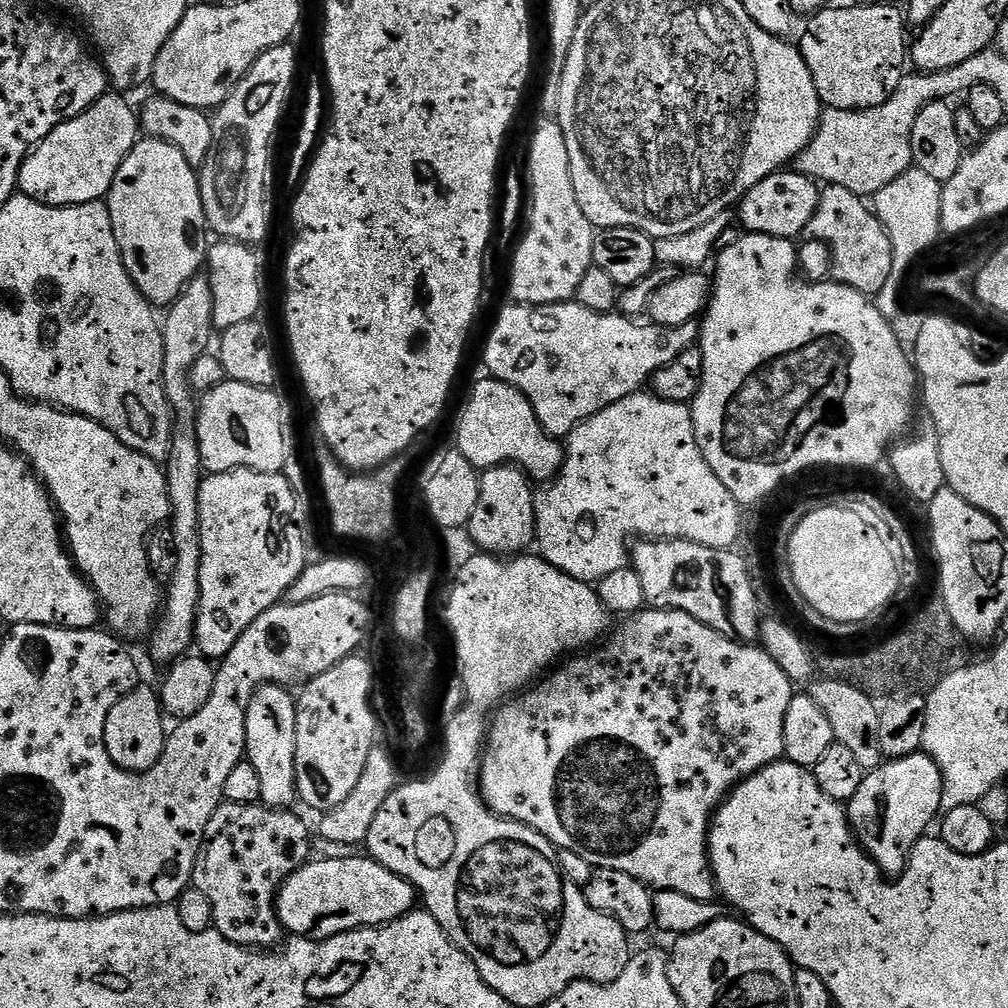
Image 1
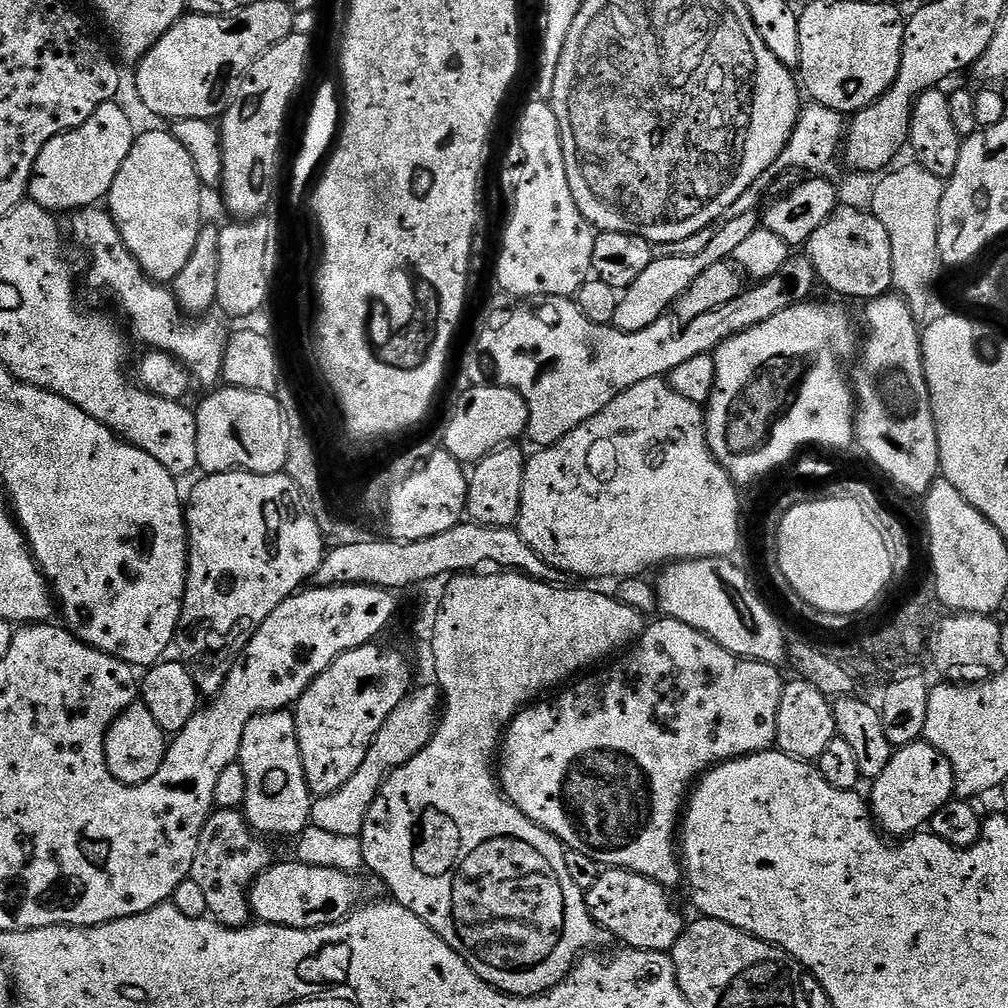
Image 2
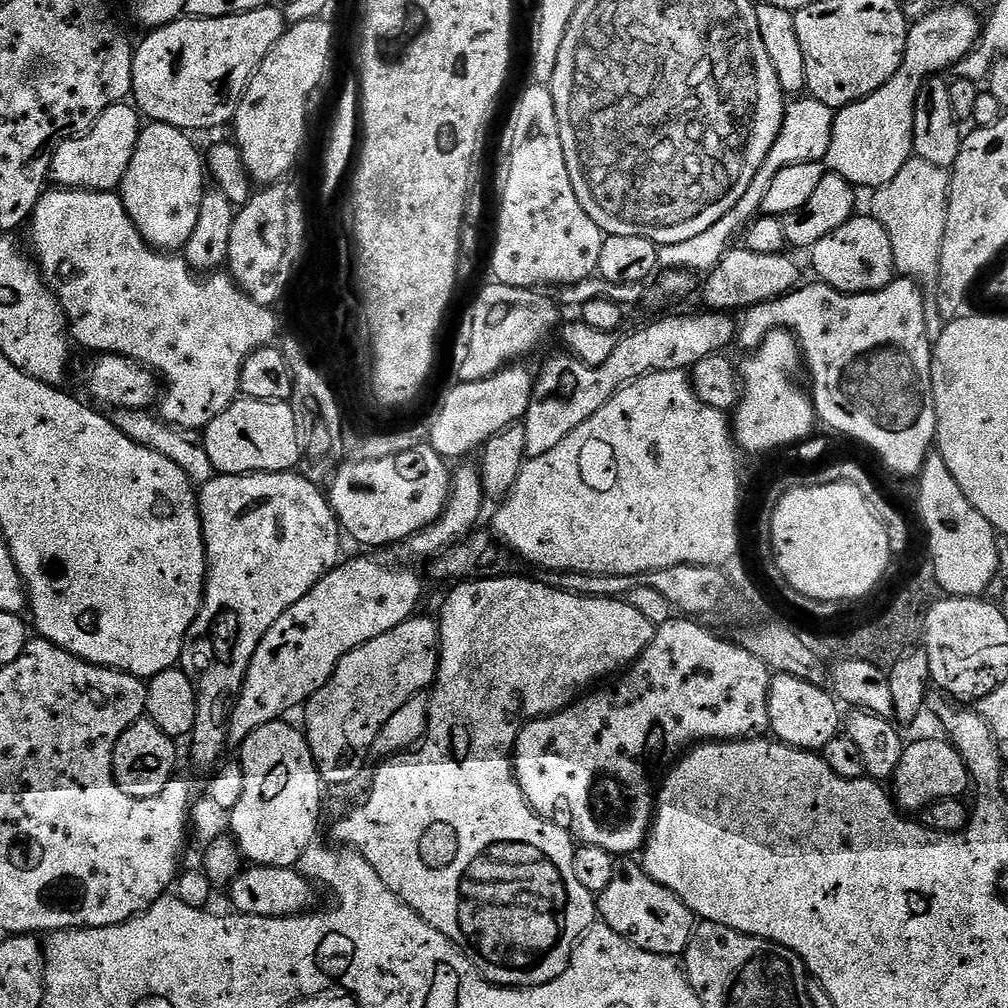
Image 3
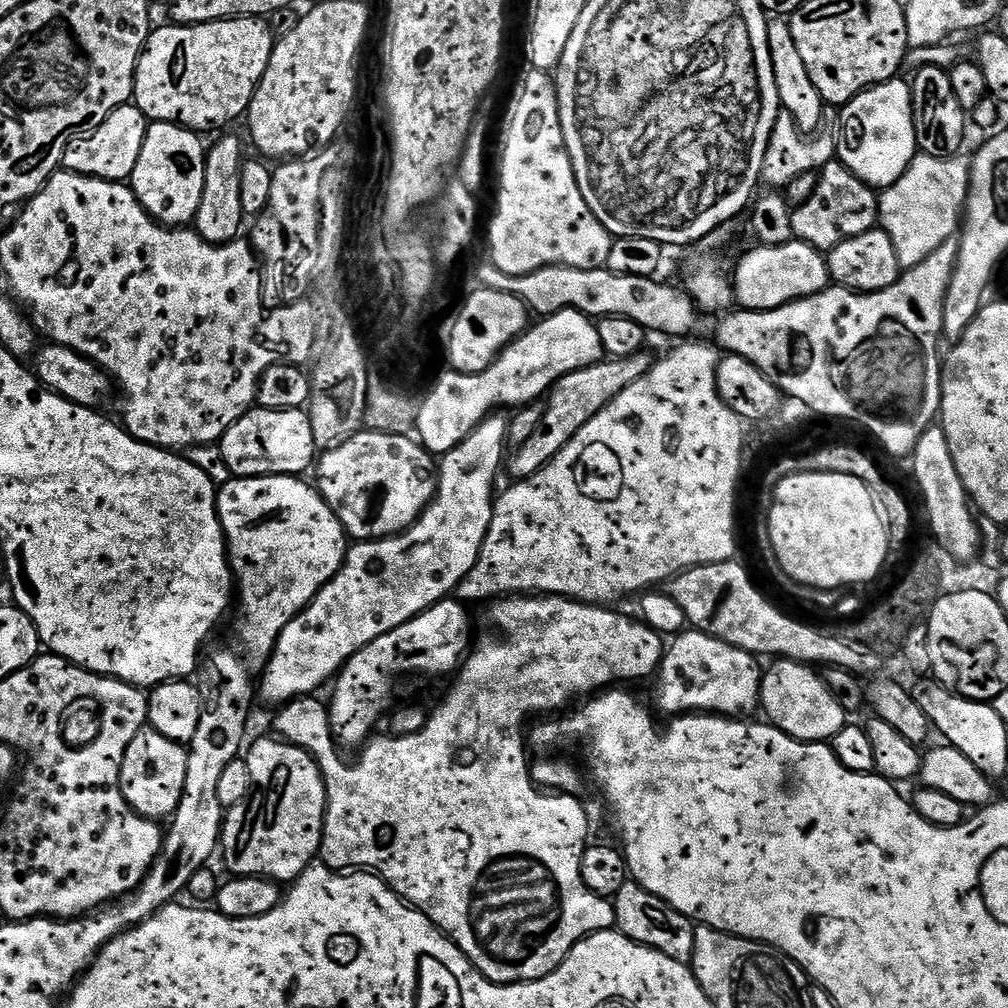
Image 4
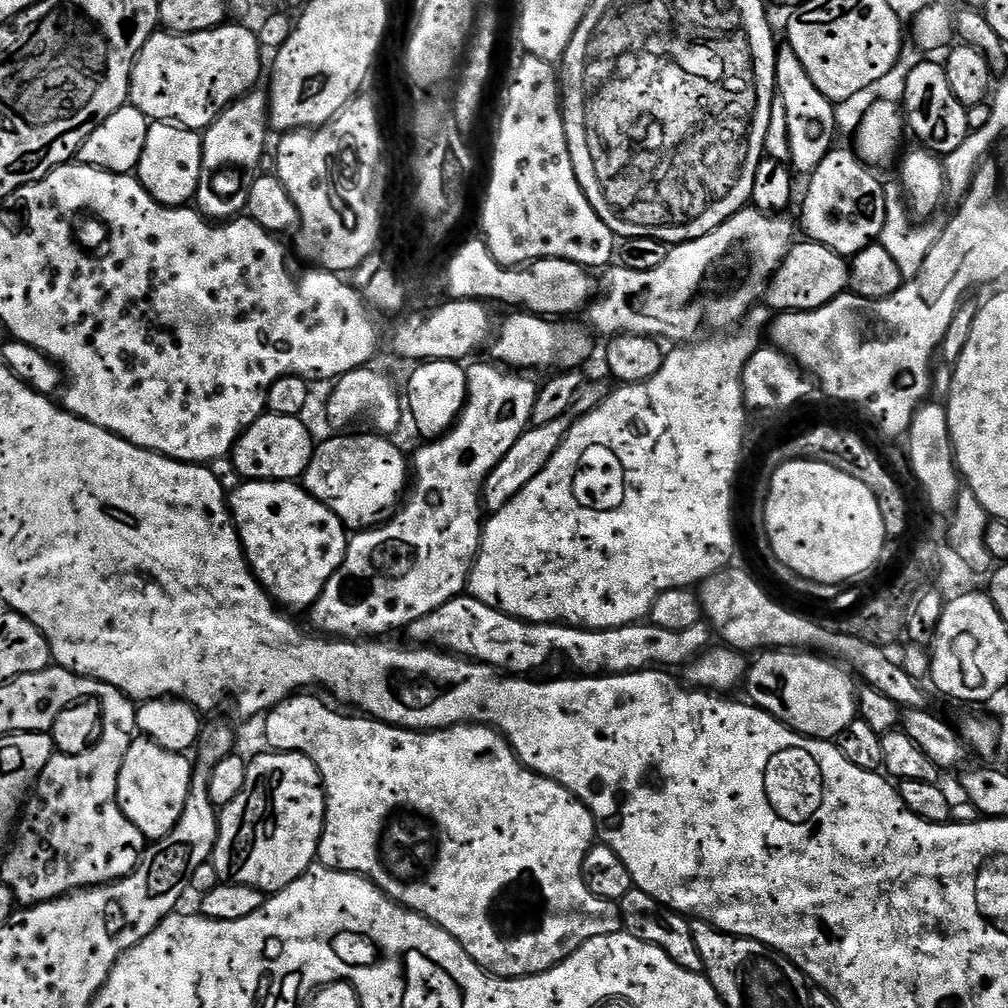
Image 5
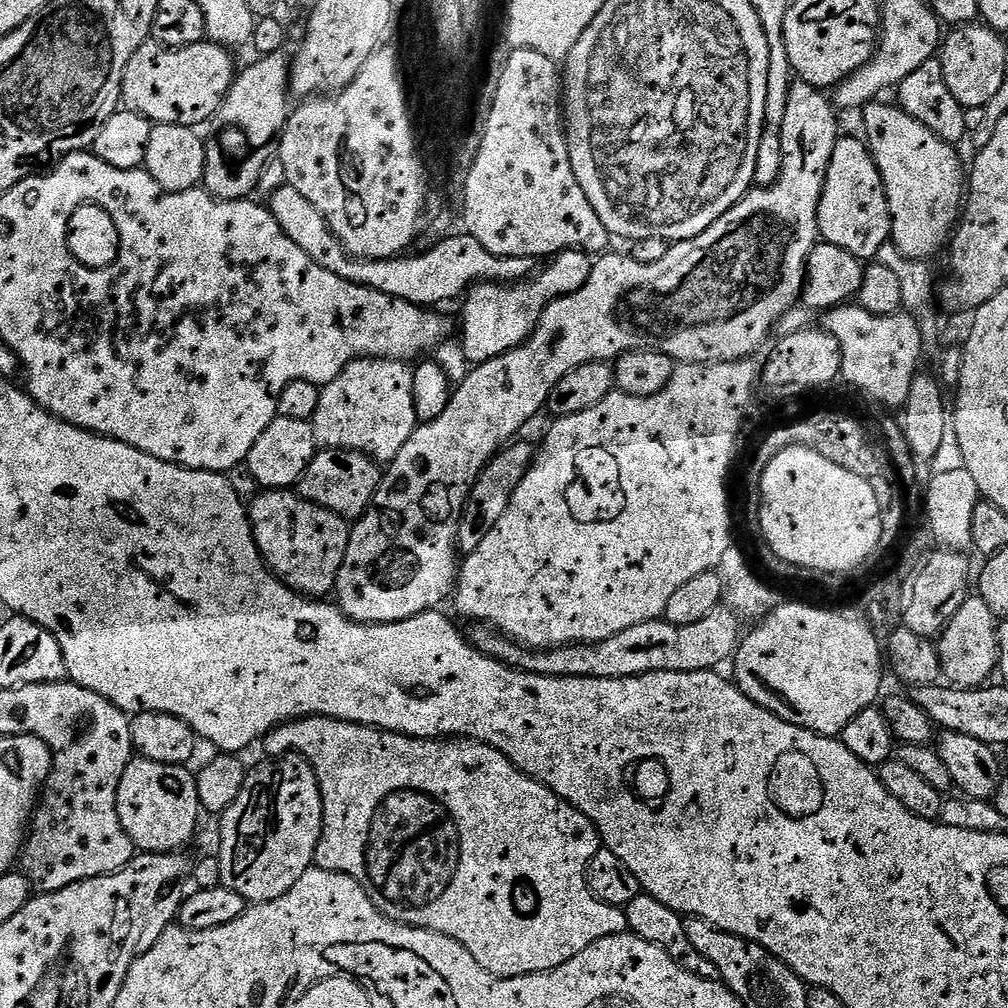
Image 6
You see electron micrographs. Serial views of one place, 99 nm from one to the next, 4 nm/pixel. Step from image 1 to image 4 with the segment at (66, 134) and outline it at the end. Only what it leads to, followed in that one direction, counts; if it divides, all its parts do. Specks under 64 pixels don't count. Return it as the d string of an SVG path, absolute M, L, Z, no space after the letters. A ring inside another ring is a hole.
M135 103L123 104L108 115L106 122L98 130L99 134L72 141L63 158L67 171L83 176L98 176L102 180L127 181L134 166L138 166L138 154L142 154L142 142L146 142L149 123L148 117L142 114Z

